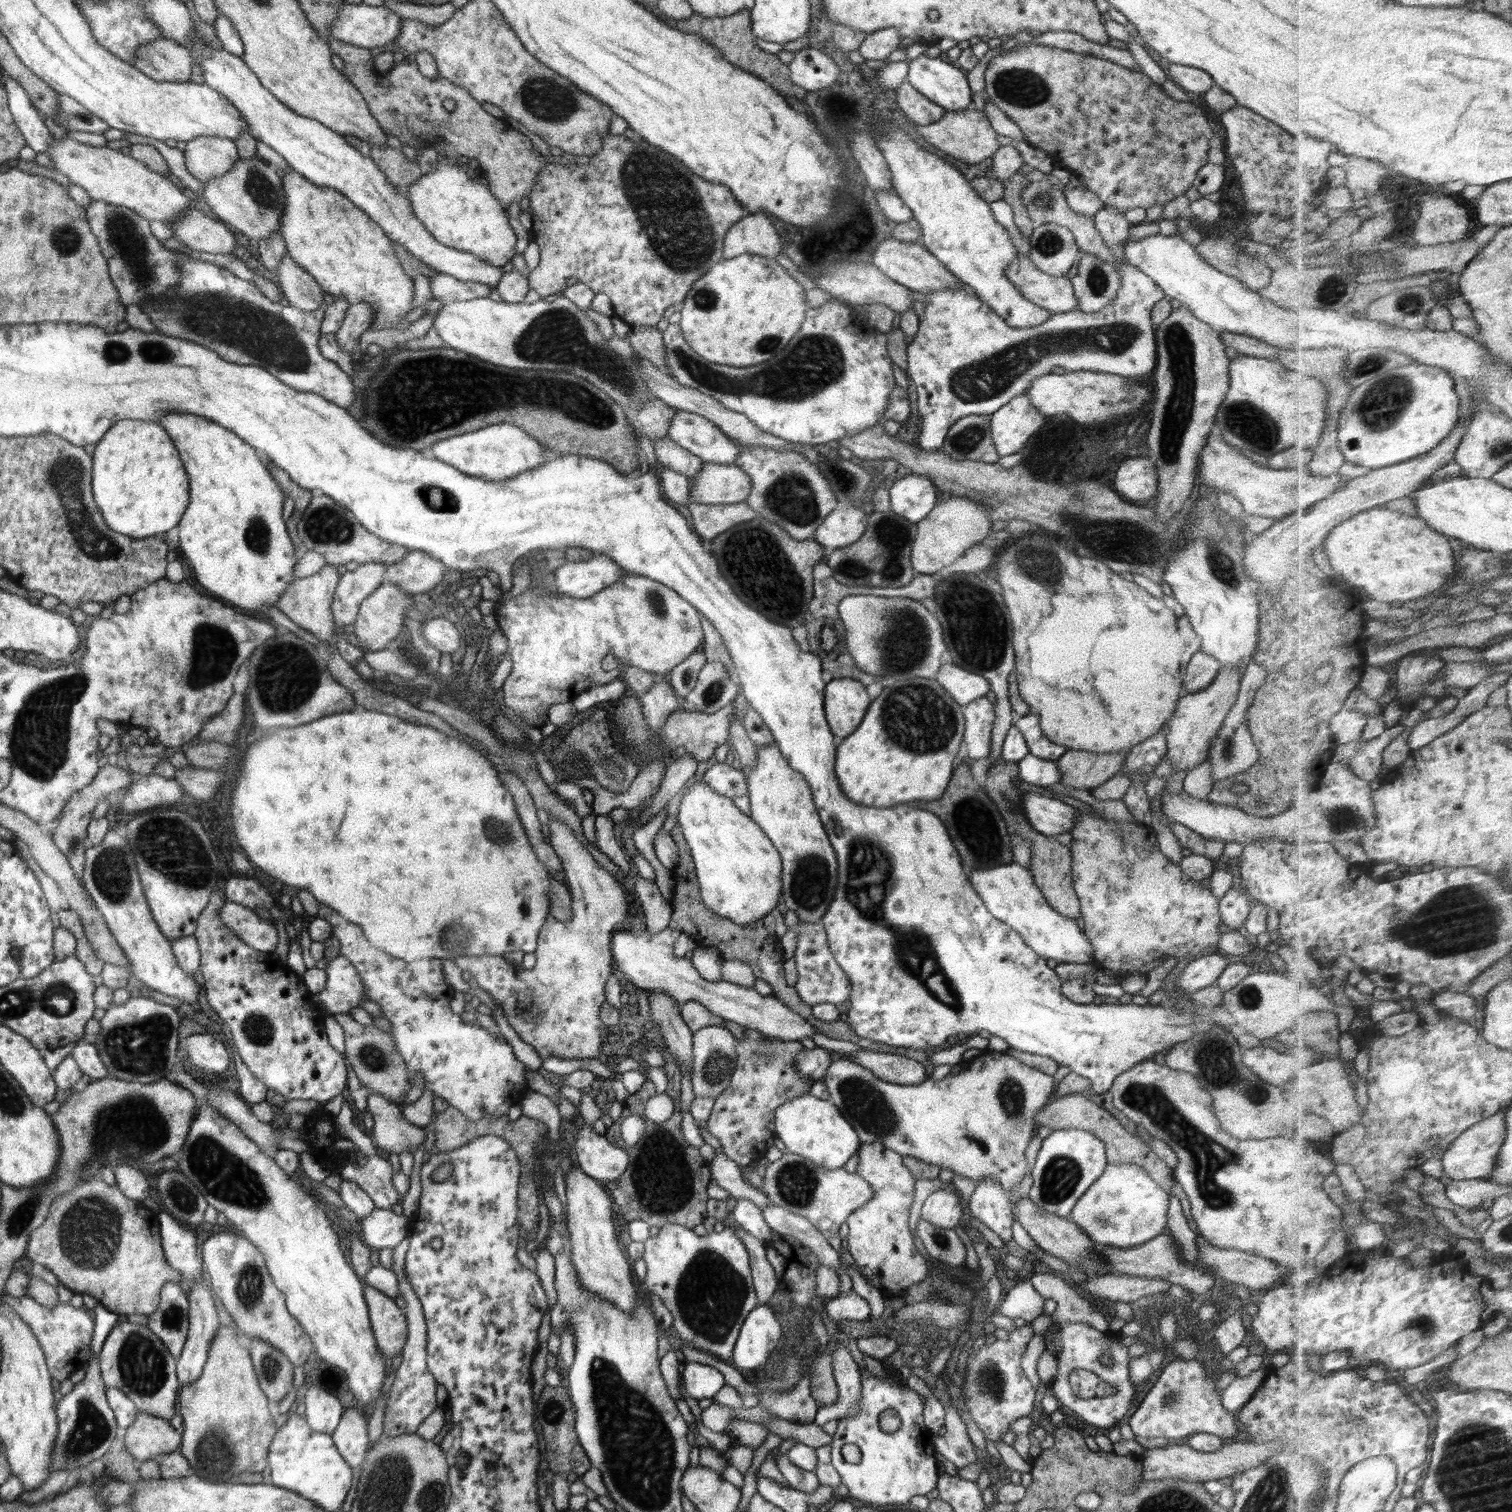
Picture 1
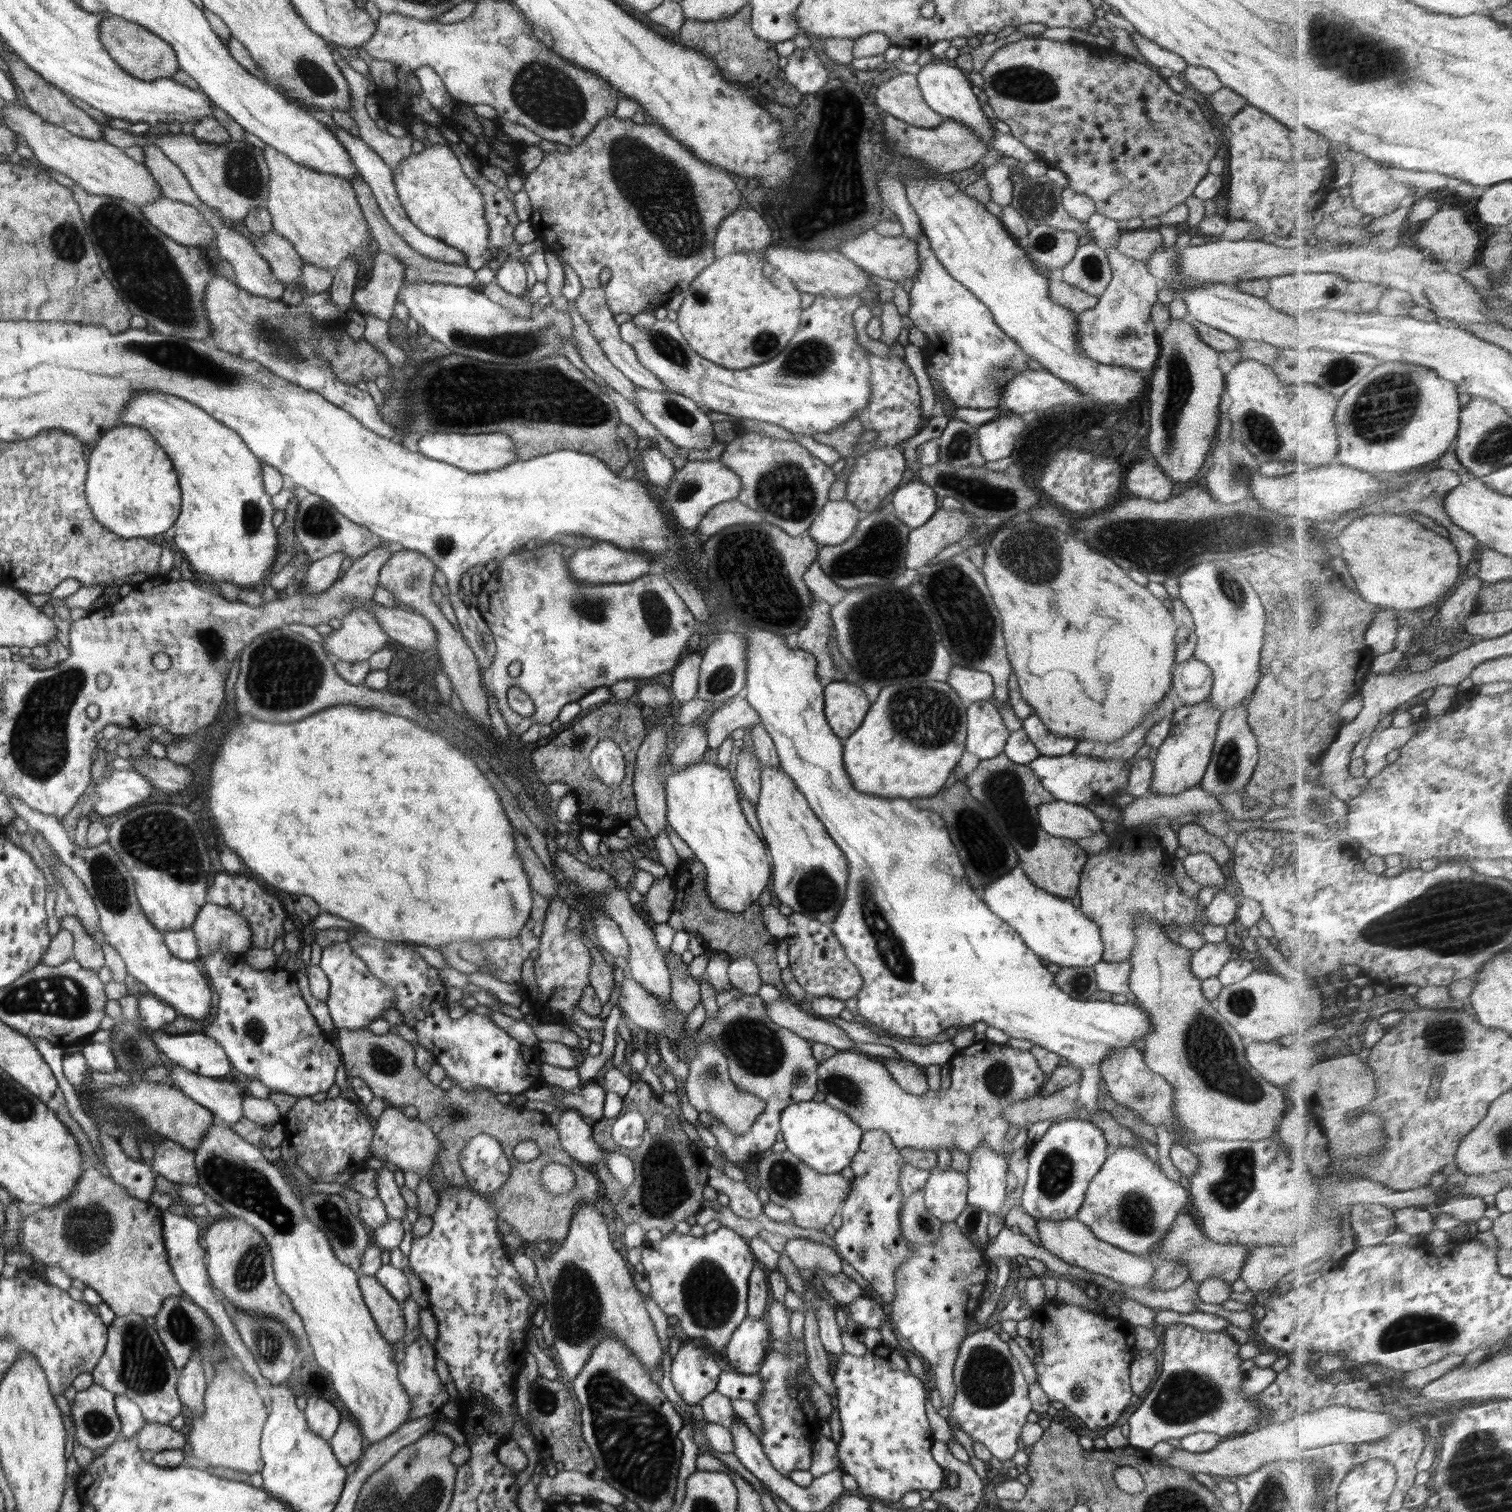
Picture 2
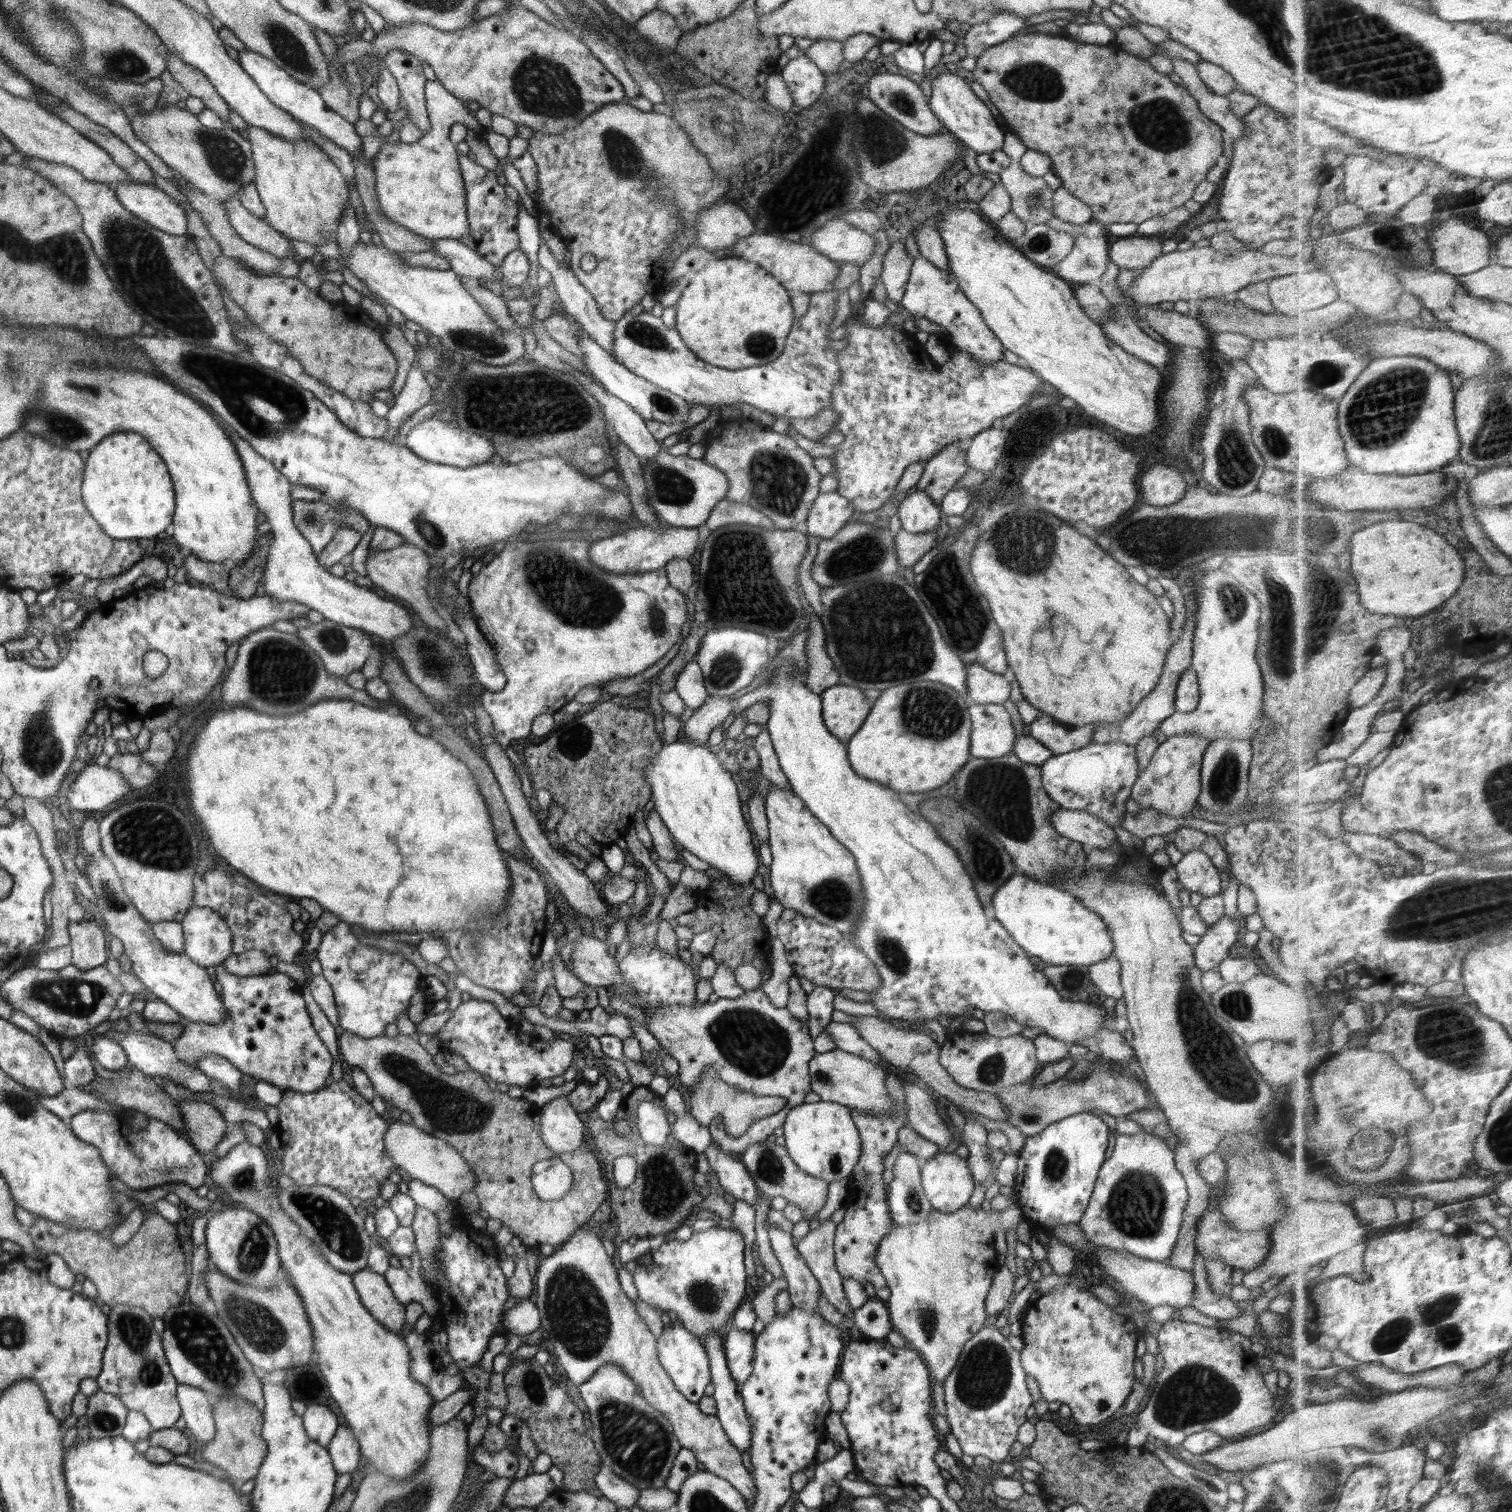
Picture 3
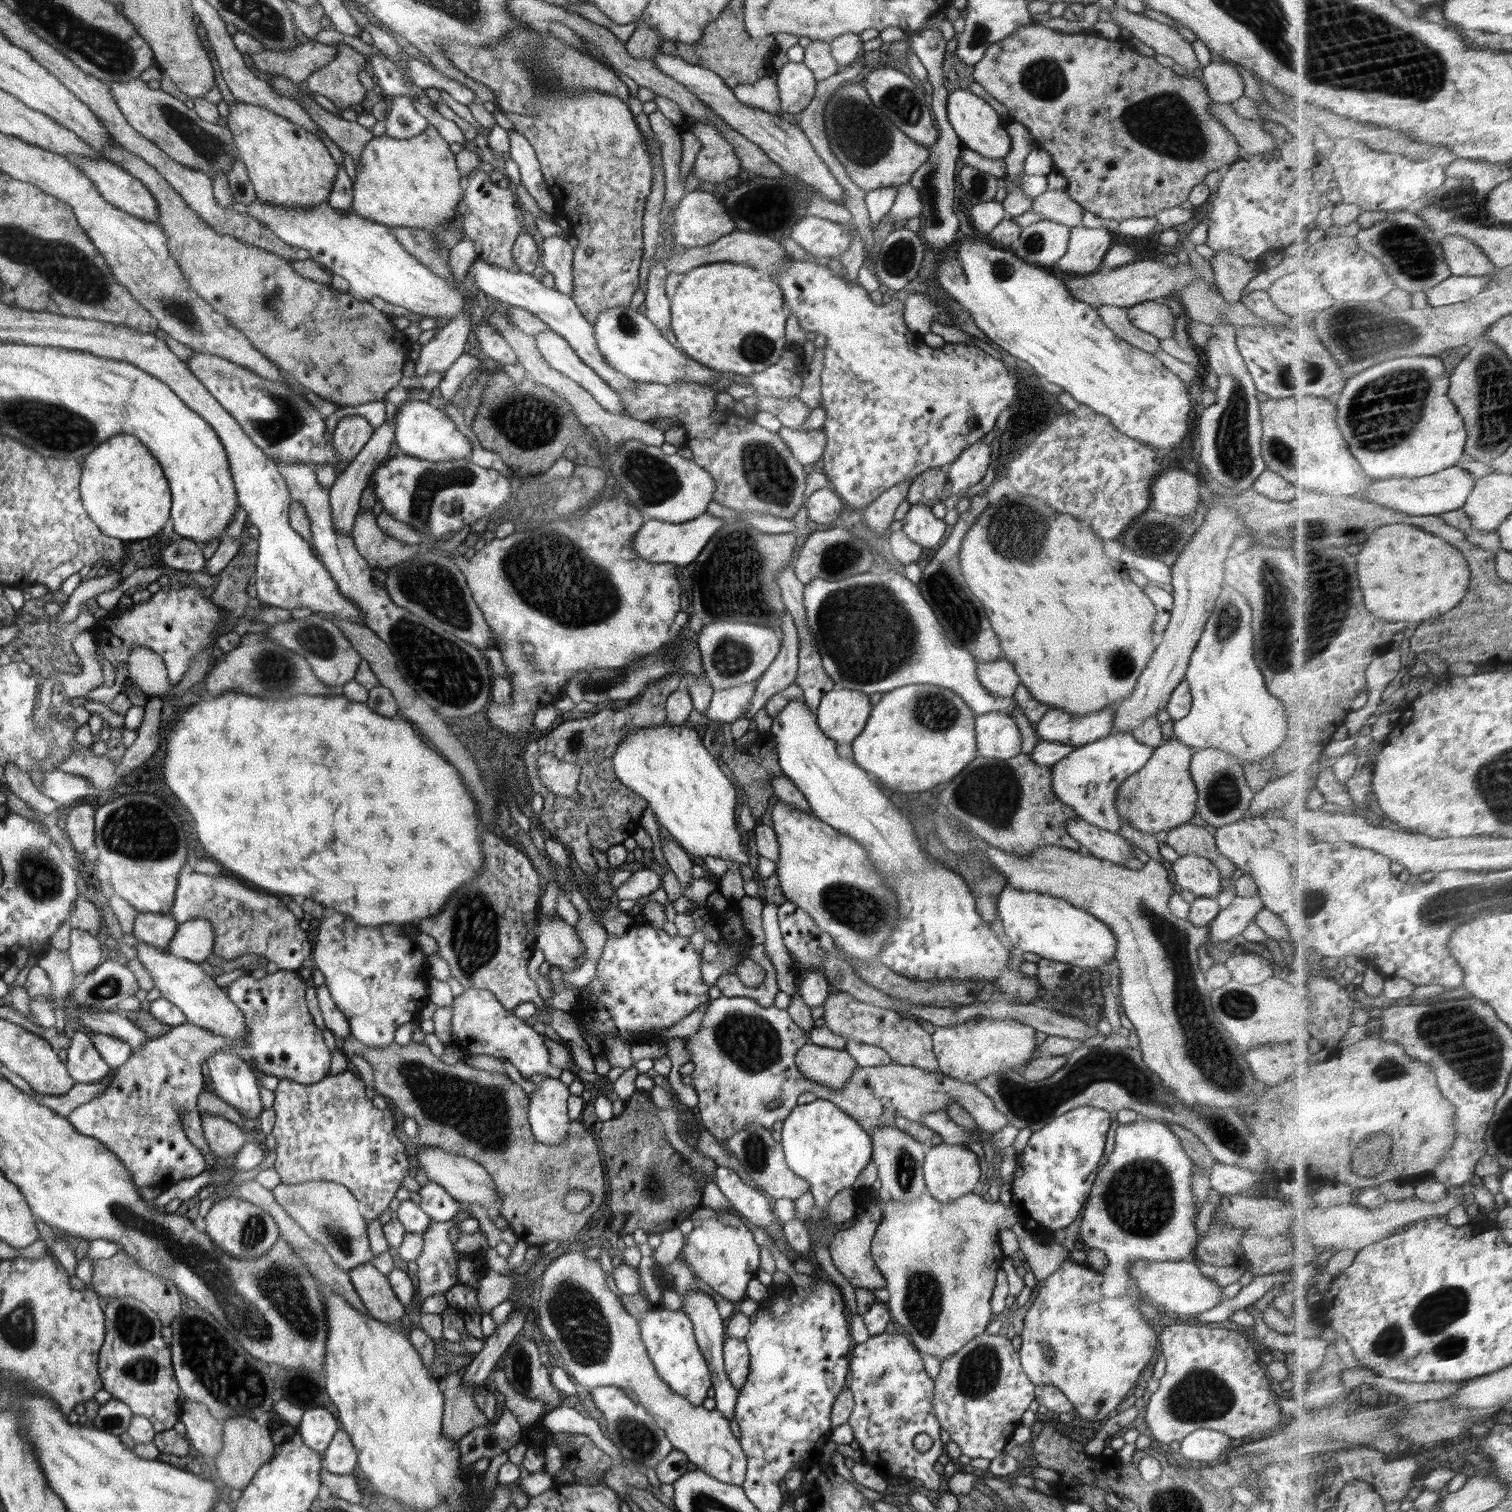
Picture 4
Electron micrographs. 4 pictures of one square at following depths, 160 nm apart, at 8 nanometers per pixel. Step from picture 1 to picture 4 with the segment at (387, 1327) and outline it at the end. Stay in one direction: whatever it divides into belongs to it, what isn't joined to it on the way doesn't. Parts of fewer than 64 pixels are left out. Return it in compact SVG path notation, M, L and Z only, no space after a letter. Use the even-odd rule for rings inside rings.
M370 1263L356 1266L348 1274L371 1318L388 1325L401 1321L405 1306L398 1301L384 1274Z

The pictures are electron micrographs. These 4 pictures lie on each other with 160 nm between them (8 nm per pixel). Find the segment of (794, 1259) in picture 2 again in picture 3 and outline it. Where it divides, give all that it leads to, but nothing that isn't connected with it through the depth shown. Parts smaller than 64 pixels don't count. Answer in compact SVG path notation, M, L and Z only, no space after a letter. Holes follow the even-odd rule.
M824 1220L820 1222L820 1227L809 1230L809 1233L799 1240L795 1245L802 1255L802 1259L806 1262L808 1268L810 1268L811 1274L818 1280L820 1291L822 1292L822 1296L824 1299L832 1305L833 1308L836 1308L836 1311L840 1312L842 1316L847 1316L846 1327L849 1333L849 1336L858 1340L862 1340L862 1332L860 1329L856 1327L856 1321L854 1321L854 1309L850 1307L850 1303L848 1303L848 1298L844 1293L843 1282L844 1279L840 1274L838 1274L838 1270L836 1270L836 1264L834 1264L834 1249L833 1242L835 1239L835 1230L837 1225L831 1221Z

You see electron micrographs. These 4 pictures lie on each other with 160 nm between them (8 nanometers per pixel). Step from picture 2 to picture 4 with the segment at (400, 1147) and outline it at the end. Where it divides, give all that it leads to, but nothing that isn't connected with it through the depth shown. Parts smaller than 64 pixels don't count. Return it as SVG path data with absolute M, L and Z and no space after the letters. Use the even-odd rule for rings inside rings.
M418 1144L418 1152L415 1155L419 1160L418 1166L424 1170L424 1174L432 1183L439 1184L452 1195L458 1202L466 1204L478 1204L487 1210L491 1219L499 1216L499 1196L497 1196L496 1183L487 1170L472 1159L458 1156L438 1147L424 1147Z

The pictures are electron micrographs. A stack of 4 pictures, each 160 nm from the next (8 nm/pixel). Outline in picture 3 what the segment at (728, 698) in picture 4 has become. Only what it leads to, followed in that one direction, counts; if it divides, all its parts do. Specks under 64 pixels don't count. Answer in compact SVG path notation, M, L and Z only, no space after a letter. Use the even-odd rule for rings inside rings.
M709 696L702 706L695 709L684 724L684 741L688 744L707 746L710 733L732 714L728 696Z

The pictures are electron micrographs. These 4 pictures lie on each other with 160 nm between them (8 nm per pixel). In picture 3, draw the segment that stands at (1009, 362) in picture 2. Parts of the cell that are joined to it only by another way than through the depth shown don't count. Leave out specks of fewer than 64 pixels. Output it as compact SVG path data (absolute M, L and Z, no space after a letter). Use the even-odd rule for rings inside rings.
M924 255L916 256L913 260L901 302L912 317L924 317L942 327L945 331L946 343L952 351L954 348L959 348L984 365L994 365L1004 360L1005 348L992 334L992 330L984 324L980 310L966 298L951 275L934 266L927 258L924 258Z

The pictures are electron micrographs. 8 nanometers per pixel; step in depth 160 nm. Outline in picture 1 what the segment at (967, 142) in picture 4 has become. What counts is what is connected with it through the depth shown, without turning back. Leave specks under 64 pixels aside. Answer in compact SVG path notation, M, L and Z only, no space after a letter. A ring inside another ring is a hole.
M919 55L907 63L907 81L928 101L946 111L973 108L973 93L968 86L966 71L950 65L940 56Z

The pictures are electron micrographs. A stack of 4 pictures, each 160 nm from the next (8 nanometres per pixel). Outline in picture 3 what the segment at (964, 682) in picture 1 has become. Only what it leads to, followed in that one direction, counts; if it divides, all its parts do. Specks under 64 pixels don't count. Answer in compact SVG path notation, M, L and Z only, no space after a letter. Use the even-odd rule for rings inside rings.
M966 666L967 698L973 704L1002 705L1009 699L1011 675L994 674L983 666Z

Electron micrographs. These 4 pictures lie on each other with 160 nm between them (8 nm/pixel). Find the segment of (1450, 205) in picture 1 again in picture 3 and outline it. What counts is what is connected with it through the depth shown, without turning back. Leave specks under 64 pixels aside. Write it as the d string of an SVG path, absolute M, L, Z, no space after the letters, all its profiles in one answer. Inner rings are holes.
M1450 216L1446 222L1442 222L1432 240L1436 238L1436 269L1444 270L1447 273L1462 275L1474 274L1479 270L1487 269L1490 262L1494 262L1494 254L1490 254L1492 241L1488 238L1486 232L1468 226L1466 222L1462 222L1458 216Z

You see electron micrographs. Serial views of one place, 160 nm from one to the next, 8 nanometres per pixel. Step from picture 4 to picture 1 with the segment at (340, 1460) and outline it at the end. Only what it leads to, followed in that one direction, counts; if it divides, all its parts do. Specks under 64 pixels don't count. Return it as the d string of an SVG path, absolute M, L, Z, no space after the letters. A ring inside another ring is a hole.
M348 1408L343 1411L338 1426L331 1434L338 1452L354 1470L363 1463L371 1444L367 1423L364 1414L354 1408Z

